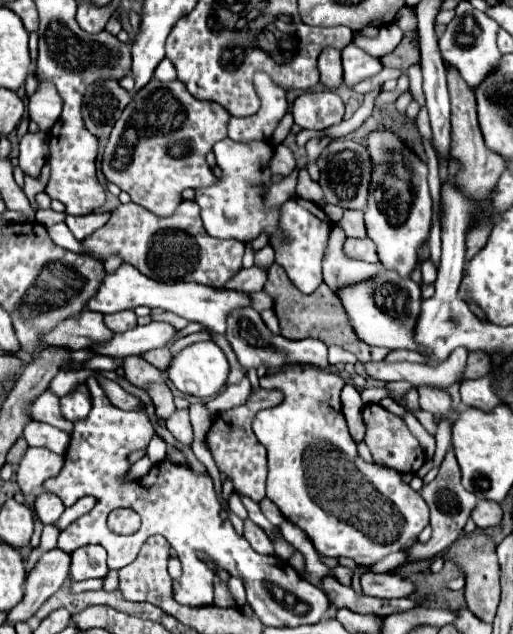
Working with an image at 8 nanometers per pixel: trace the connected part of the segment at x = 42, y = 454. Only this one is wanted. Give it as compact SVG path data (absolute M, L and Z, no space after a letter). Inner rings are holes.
M29 447L17 467L17 483L23 489L29 507L37 518L34 501L30 498L33 489L39 487L45 479L55 477L61 471L63 463L65 463L63 455L57 455L43 447Z

